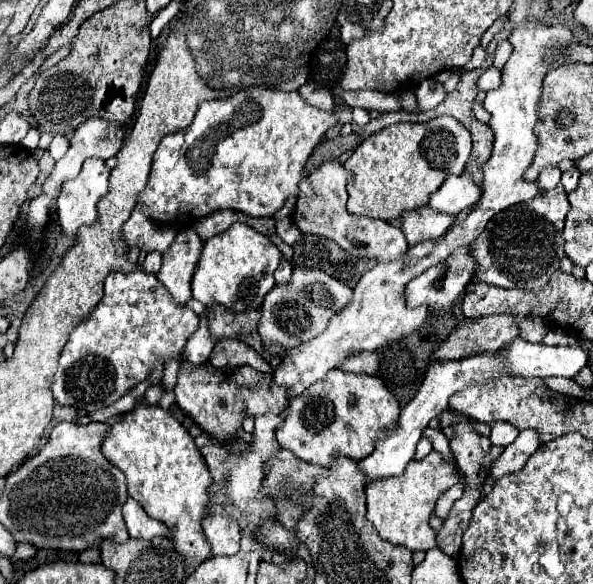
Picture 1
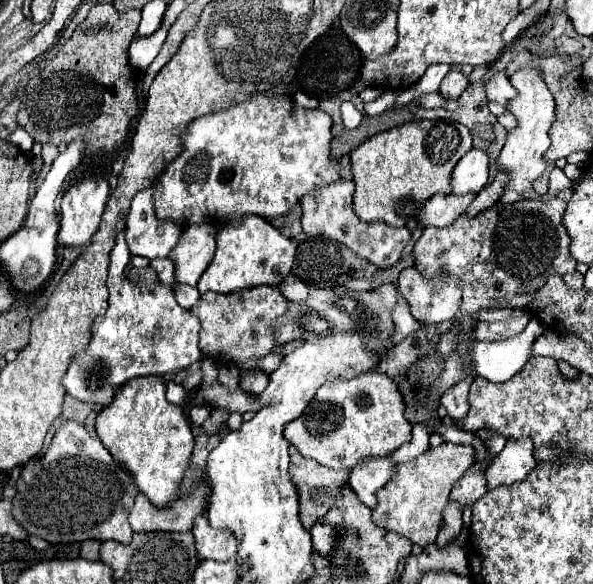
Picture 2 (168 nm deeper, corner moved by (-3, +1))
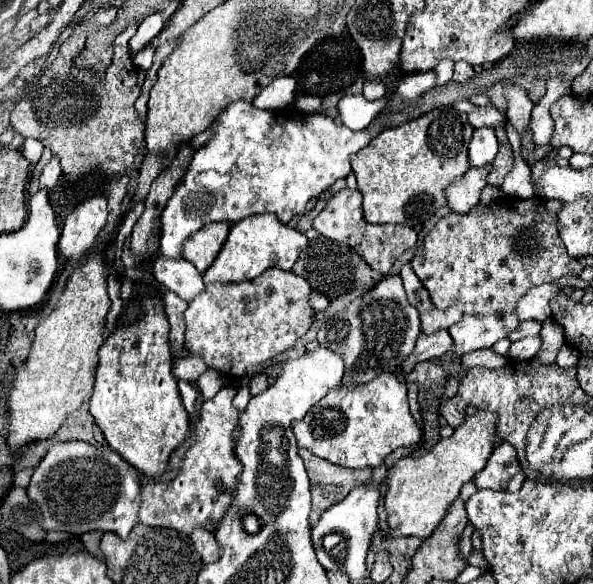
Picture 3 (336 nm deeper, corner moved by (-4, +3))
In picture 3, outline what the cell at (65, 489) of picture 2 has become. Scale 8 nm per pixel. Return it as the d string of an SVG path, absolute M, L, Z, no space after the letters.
M84 440L76 442L56 442L48 454L42 458L42 462L36 466L30 484L26 488L30 500L38 506L42 514L42 530L60 530L70 534L86 534L92 530L100 532L114 532L122 540L128 538L132 526L138 522L138 506L140 506L140 474L124 462L118 452L114 452L108 444L94 446Z

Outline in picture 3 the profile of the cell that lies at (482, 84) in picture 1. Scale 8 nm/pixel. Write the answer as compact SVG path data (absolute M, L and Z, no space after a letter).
M508 84L504 88L504 96L508 100L506 118L522 134L522 152L528 152L528 150L534 148L534 142L530 138L530 132L526 130L526 126L530 122L530 112L532 112L534 104L530 102L530 98L526 96L526 92L522 88L512 86L512 84Z

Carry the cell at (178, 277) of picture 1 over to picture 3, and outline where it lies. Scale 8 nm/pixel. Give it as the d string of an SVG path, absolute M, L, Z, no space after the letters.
M214 222L208 226L202 226L198 232L194 232L194 236L190 236L184 244L182 250L182 258L192 262L200 274L206 272L206 268L214 262L214 258L218 256L226 236L228 236L230 224L226 222Z

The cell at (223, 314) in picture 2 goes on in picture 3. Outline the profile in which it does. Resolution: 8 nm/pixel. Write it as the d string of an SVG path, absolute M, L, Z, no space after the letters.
M270 268L254 280L236 284L208 284L186 310L186 346L222 374L240 378L250 368L264 368L266 360L292 348L312 324L308 304L310 284L278 268Z

